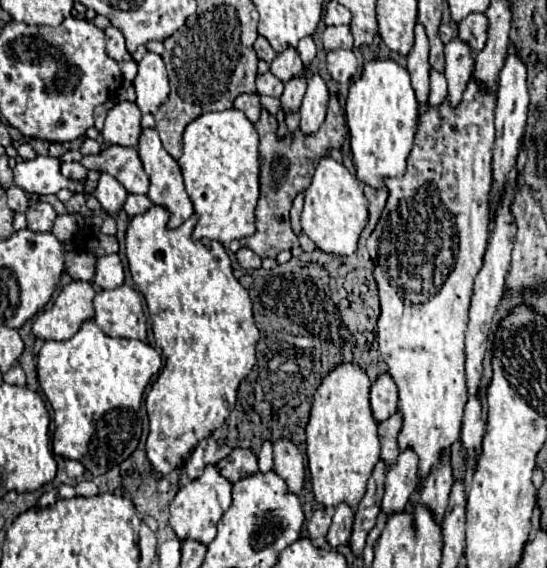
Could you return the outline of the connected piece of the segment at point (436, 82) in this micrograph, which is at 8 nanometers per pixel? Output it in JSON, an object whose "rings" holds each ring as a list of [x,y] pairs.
{"rings":[[[430,69],[430,93],[428,103],[430,106],[438,106],[447,95],[447,81],[444,74]]]}

